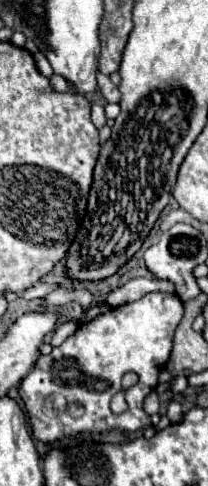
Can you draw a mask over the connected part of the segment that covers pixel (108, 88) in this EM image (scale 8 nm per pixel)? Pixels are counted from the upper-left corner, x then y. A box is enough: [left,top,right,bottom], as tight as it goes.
[98,73,120,103]

